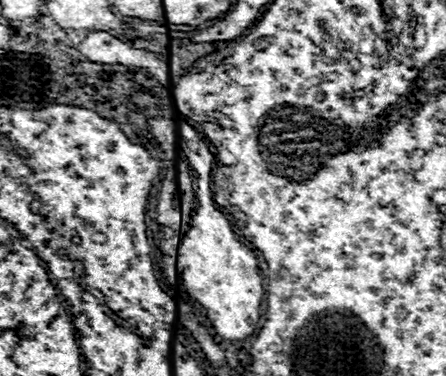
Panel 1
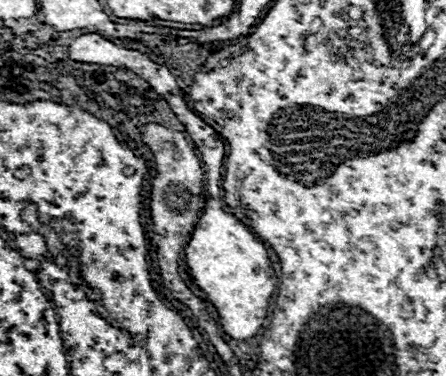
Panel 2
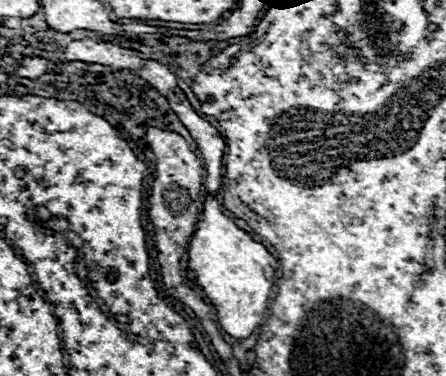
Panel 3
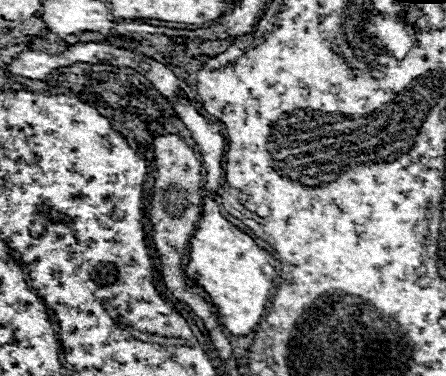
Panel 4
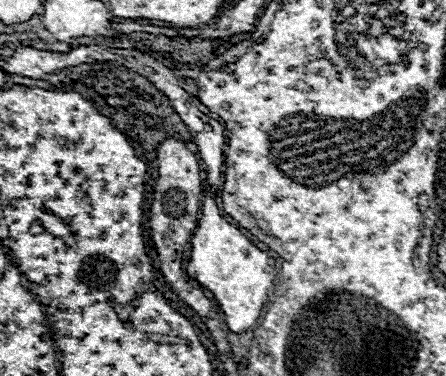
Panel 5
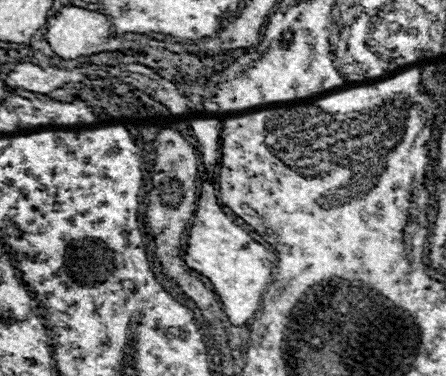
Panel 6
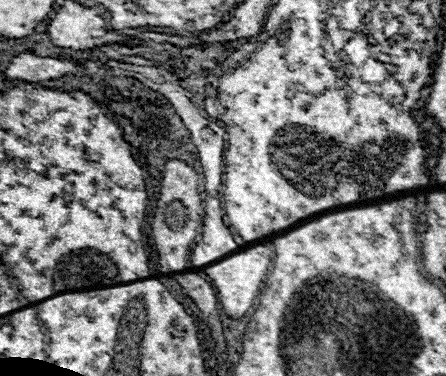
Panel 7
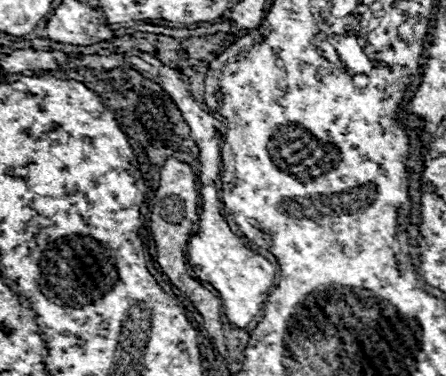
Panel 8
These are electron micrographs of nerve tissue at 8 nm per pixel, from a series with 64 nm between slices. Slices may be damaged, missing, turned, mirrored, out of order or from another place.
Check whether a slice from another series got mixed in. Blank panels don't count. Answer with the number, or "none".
none

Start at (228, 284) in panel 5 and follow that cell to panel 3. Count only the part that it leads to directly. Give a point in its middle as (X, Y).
(230, 269)

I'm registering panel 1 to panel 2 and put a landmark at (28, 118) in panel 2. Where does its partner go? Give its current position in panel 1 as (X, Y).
(34, 117)

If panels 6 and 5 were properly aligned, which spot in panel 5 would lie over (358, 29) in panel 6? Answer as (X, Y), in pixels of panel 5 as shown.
(355, 15)

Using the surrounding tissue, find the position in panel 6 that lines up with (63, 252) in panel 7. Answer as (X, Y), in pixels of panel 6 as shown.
(59, 234)

